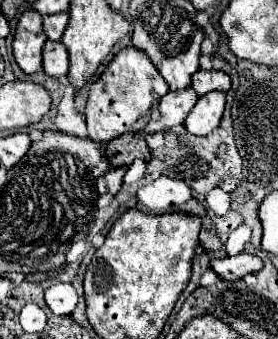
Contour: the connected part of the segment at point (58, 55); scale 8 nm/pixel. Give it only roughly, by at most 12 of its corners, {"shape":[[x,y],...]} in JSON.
{"shape":[[59,41],[43,47],[49,77],[69,73],[69,53]]}

